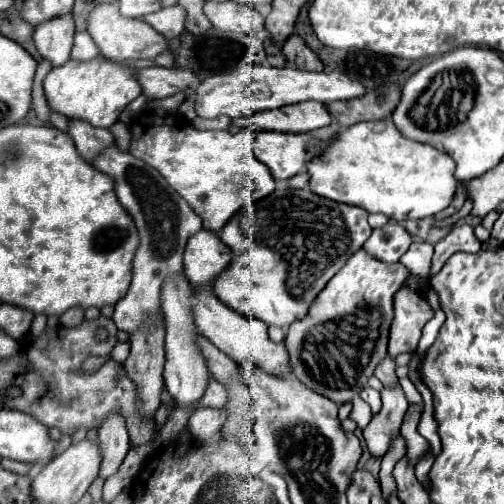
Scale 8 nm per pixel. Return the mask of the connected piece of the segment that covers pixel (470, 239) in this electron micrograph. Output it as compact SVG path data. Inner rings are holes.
M468 224L452 228L444 238L438 240L436 252L432 258L432 274L438 274L444 268L444 262L456 252L478 252L480 240L474 234L474 228Z

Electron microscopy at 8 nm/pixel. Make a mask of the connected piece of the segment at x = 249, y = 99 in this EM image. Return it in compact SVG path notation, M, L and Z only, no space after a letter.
M246 64L246 66L234 68L232 72L214 74L202 80L190 98L196 102L196 112L200 118L216 118L220 114L228 118L240 118L260 110L272 110L286 104L306 102L306 100L328 104L336 100L360 98L364 94L366 94L366 88L358 80L348 78L338 70L308 72L308 70L296 70L296 66L274 68L268 64Z

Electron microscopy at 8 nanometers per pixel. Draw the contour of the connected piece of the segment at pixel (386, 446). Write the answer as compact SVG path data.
M400 386L394 390L384 388L380 396L382 396L380 412L374 414L370 424L362 430L366 446L370 454L376 458L382 458L390 450L392 440L400 436L400 426L408 410L408 402Z

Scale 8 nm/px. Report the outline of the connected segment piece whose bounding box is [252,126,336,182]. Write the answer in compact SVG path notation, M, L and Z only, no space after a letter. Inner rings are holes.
M326 126L322 130L312 130L312 132L304 132L304 134L280 134L280 132L260 132L252 144L254 156L268 166L272 178L276 182L280 180L288 180L298 172L304 172L304 164L308 160L312 160L314 156L318 156L330 142L332 138L336 138L336 132L332 126Z

